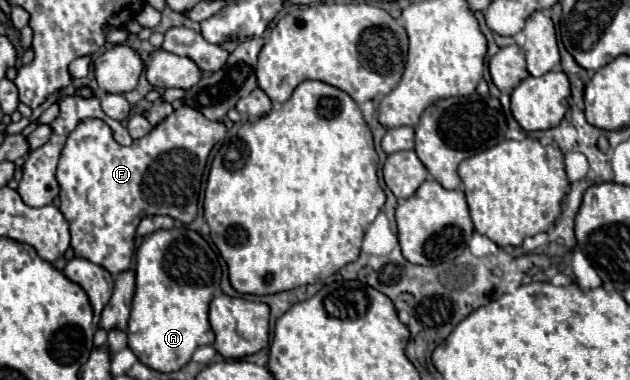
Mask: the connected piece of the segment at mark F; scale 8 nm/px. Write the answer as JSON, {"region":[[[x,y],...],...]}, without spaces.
{"region":[[[183,104],[181,108],[173,110],[173,114],[169,114],[167,118],[163,118],[157,126],[153,126],[153,130],[143,136],[143,138],[137,138],[133,140],[131,146],[121,146],[115,142],[113,134],[111,134],[111,128],[103,122],[103,120],[83,120],[67,138],[65,142],[65,148],[61,152],[61,158],[59,158],[59,166],[57,166],[57,182],[59,182],[59,208],[63,212],[63,216],[67,218],[69,222],[69,228],[71,228],[71,246],[75,250],[75,256],[79,258],[87,258],[103,268],[107,268],[113,276],[117,276],[119,272],[123,270],[129,270],[131,268],[131,258],[133,258],[133,252],[135,252],[135,230],[137,230],[137,224],[145,218],[145,216],[153,216],[153,214],[165,214],[165,216],[171,216],[183,224],[189,224],[191,220],[195,220],[197,216],[197,202],[199,202],[199,190],[201,190],[201,176],[203,176],[203,170],[205,170],[205,164],[207,164],[207,158],[209,158],[209,152],[211,148],[215,146],[215,142],[219,142],[221,138],[225,136],[225,126],[221,122],[211,122],[211,120],[205,120],[205,116],[201,116],[201,112],[197,112],[195,108],[189,108],[187,104]]]}

